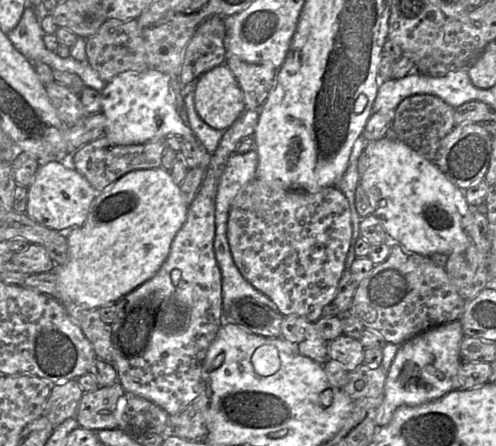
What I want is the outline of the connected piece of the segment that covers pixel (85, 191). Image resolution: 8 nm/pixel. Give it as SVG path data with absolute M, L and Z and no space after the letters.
M50 161L39 166L32 184L28 187L25 214L45 227L68 233L85 223L96 196L97 191L71 164L67 161Z

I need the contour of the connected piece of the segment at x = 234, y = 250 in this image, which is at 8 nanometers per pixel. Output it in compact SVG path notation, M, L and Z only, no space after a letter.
M260 179L246 184L231 206L227 238L233 260L242 276L270 298L282 316L298 315L310 322L322 317L322 310L335 298L352 236L347 198L335 186L318 192L284 189Z

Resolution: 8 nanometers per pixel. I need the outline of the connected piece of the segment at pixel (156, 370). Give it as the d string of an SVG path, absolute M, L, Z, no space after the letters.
M245 110L244 113L238 118L238 120L228 129L224 130L223 136L216 151L211 155L211 159L208 167L205 170L205 174L202 180L202 184L189 206L187 219L184 225L176 234L172 241L170 253L161 266L160 270L151 279L134 289L122 299L117 302L117 318L111 327L112 331L112 357L113 366L118 373L118 381L122 384L124 390L127 393L133 393L141 396L161 408L163 408L169 416L176 415L187 408L193 403L200 395L201 381L202 381L202 369L206 358L207 351L216 338L221 325L225 322L225 316L223 313L222 302L222 278L221 271L217 264L214 252L214 237L215 237L215 200L218 191L218 185L220 183L221 176L225 169L226 163L232 154L235 154L237 144L248 136L253 136L255 128L259 119L259 110Z

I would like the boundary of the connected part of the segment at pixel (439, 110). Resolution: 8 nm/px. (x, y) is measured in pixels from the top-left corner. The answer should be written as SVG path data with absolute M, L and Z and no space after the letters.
M417 94L406 97L393 112L390 134L426 159L433 161L442 140L455 126L454 111L455 108L434 95Z

